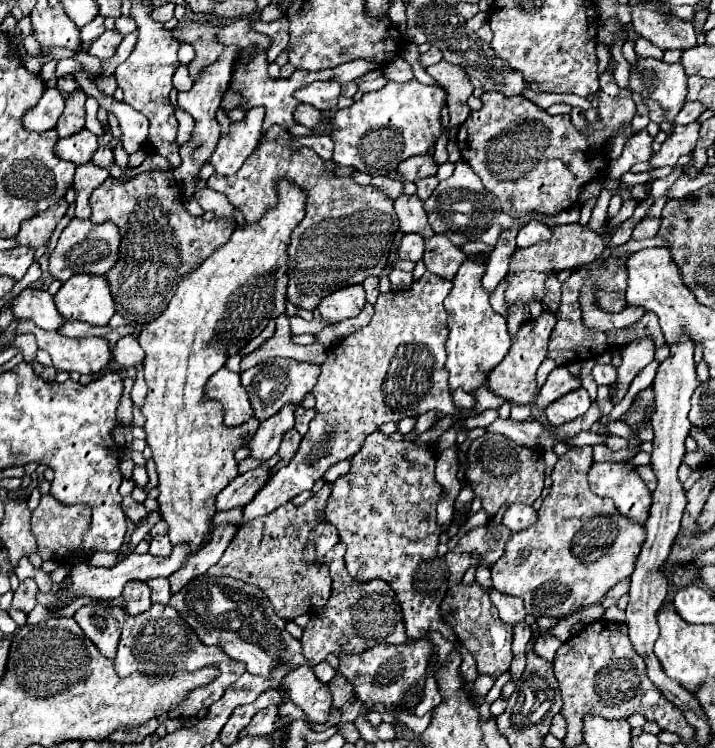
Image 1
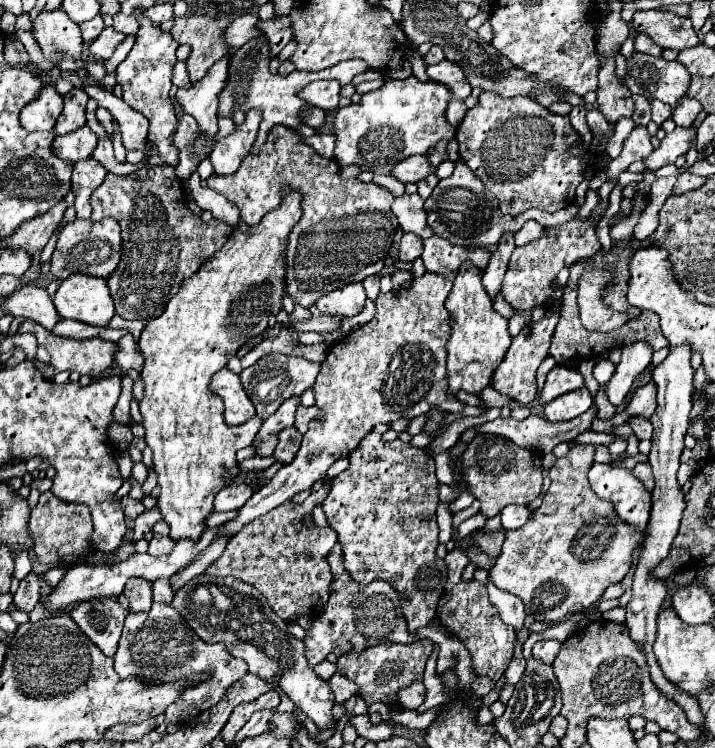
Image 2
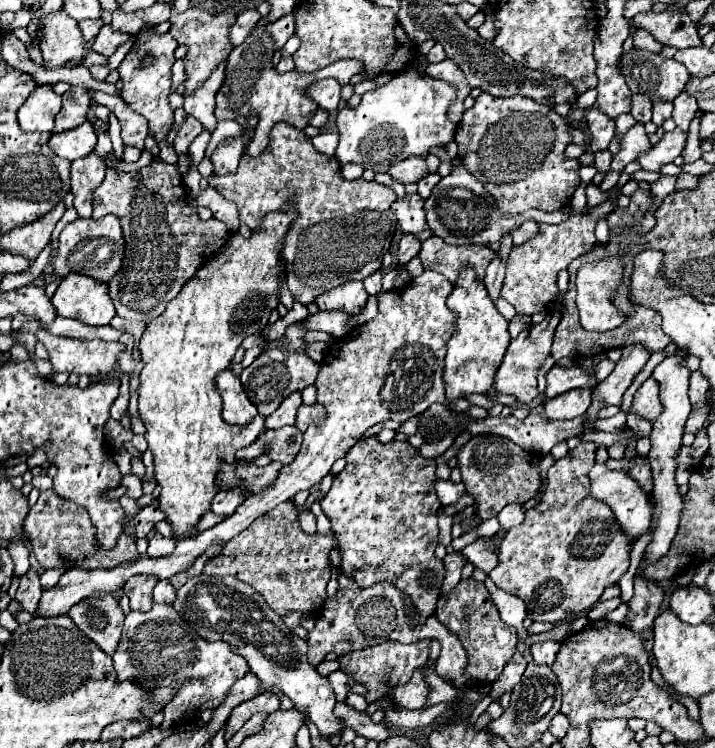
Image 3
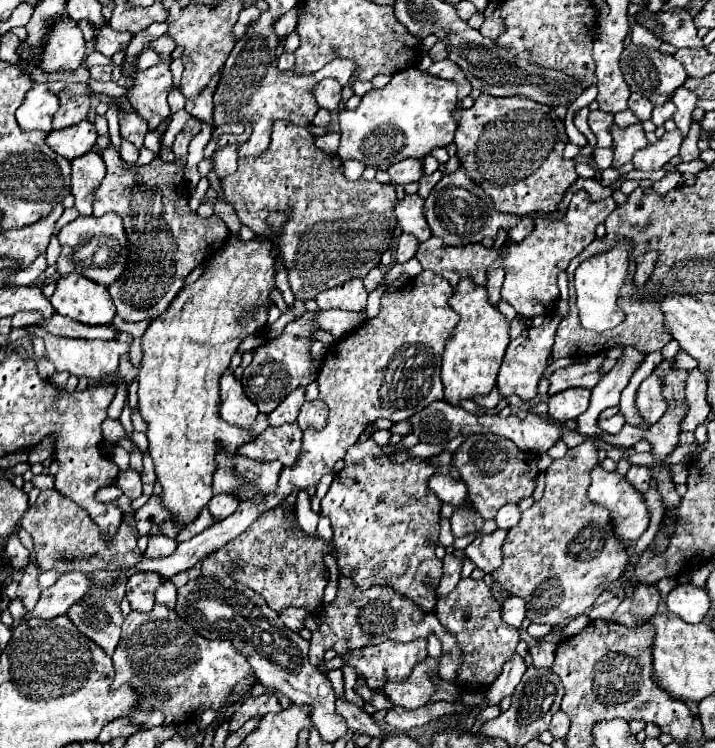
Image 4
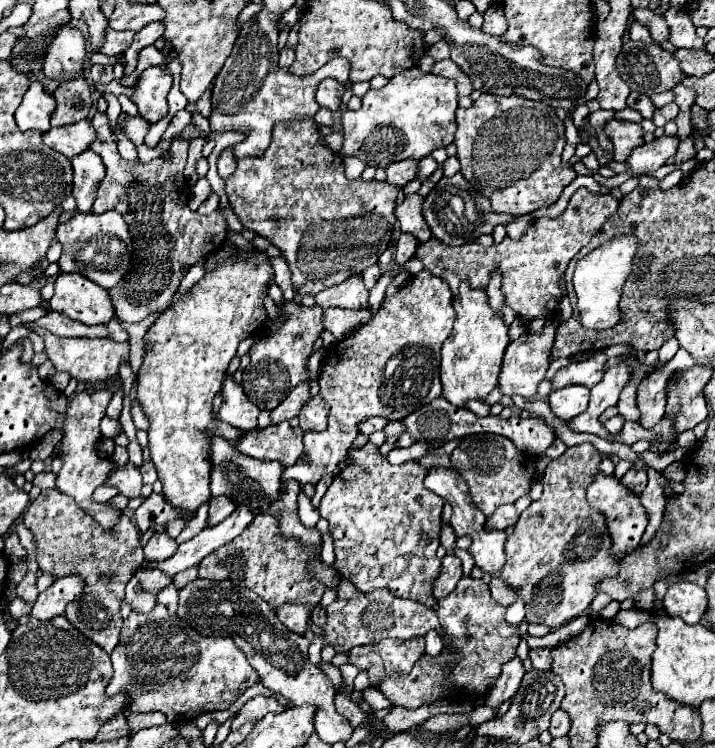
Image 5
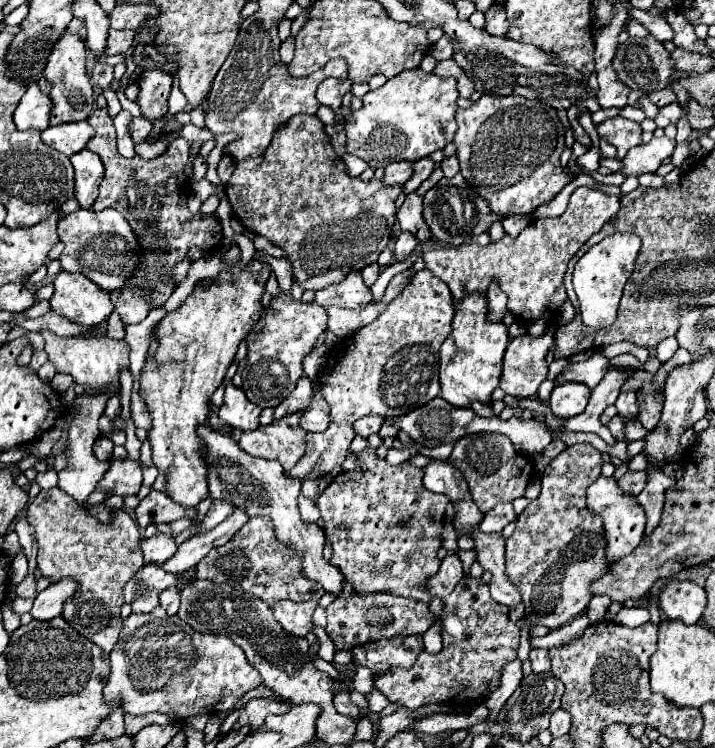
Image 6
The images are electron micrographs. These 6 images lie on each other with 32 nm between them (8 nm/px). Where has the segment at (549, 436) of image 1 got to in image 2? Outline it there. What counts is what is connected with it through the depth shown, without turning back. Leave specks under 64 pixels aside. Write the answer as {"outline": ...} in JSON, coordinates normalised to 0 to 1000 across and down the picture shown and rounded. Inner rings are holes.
{"outline":[[[817,551],[814,556],[794,564],[766,564],[764,559],[750,553],[741,553],[736,561],[719,561],[713,556],[713,559],[694,559],[688,564],[677,564],[663,575],[677,580],[699,580],[713,586],[719,594],[730,599],[766,607],[778,594],[797,591],[808,580],[825,575],[831,559],[834,551]]]}

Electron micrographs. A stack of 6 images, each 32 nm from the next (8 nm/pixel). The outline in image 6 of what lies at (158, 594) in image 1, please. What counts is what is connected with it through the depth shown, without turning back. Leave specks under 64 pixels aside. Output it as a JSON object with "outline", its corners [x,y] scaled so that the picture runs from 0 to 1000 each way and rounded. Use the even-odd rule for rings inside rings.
{"outline":[[[235,786],[224,797],[224,810],[235,818],[235,824],[246,824],[252,813],[252,789],[249,786]]]}

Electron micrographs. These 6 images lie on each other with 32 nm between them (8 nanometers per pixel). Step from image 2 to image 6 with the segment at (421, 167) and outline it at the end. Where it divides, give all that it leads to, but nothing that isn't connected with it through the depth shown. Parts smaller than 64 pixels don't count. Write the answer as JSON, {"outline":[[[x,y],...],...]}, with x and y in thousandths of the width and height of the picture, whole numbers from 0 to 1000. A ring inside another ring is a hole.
{"outline":[[[548,217],[537,225],[537,249],[548,246],[568,246],[568,241],[576,235],[576,217]]]}

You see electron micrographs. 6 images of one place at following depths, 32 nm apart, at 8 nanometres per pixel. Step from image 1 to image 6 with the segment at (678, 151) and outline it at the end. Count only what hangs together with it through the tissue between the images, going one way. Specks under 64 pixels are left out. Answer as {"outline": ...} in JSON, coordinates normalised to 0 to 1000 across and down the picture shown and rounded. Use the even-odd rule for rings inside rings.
{"outline":[[[926,182],[926,184],[912,184],[906,193],[881,198],[878,206],[867,214],[870,217],[867,233],[895,235],[903,230],[917,230],[926,214],[940,209],[943,195],[945,195],[945,187],[934,187],[931,182]]]}

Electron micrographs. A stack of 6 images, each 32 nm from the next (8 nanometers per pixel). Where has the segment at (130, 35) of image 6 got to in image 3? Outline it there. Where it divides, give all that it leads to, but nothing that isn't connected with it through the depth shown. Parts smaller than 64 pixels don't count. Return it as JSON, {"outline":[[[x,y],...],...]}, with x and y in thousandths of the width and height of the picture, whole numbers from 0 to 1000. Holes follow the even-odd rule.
{"outline":[[[145,32],[140,37],[140,45],[134,48],[134,53],[129,59],[129,67],[137,70],[137,72],[143,72],[143,75],[148,75],[148,78],[154,78],[165,67],[165,61],[171,61],[179,53],[182,53],[182,45],[162,43],[151,32]]]}

